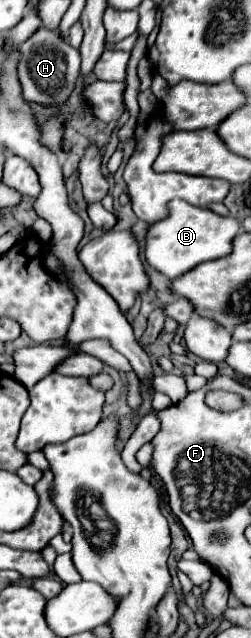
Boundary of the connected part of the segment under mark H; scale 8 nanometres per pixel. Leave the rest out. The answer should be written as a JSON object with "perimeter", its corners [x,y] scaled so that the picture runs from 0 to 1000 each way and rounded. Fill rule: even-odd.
{"perimeter":[[[159,42],[143,52],[127,52],[127,58],[112,58],[72,80],[80,92],[64,108],[96,155],[175,165],[255,161],[295,143],[295,130],[319,118],[319,83],[295,74],[279,74],[231,49],[183,42]]]}

